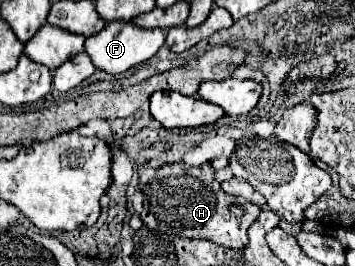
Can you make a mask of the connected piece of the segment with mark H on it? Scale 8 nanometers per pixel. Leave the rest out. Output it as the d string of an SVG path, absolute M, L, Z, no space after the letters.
M183 162L165 164L155 170L153 178L143 186L143 224L159 234L181 236L181 238L201 238L211 240L219 246L227 246L233 250L243 250L247 246L247 228L257 220L261 208L251 202L243 202L245 214L235 218L229 214L229 206L237 202L221 190L221 184L215 180L215 170L211 164L203 164L199 168L187 166Z

